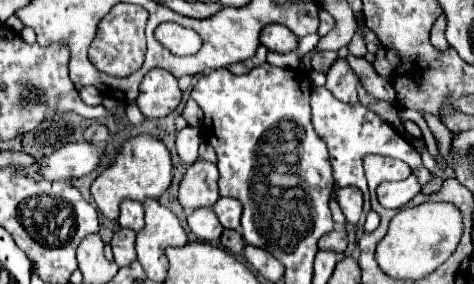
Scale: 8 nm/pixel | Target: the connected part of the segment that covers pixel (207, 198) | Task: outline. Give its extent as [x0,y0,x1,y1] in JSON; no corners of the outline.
[179,160,219,212]

